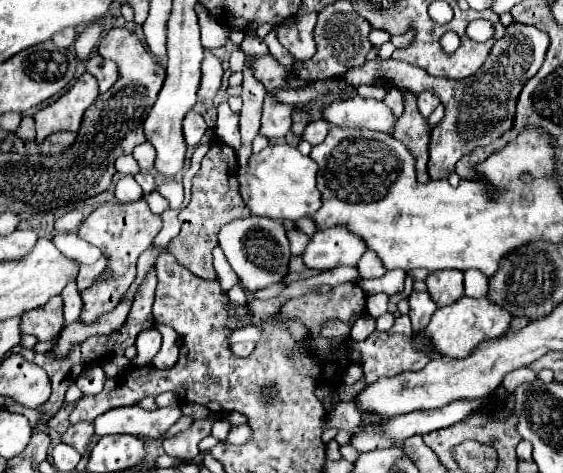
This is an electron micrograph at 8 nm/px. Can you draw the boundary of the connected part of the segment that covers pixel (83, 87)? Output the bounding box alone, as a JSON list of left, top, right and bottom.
[33,73,97,143]

